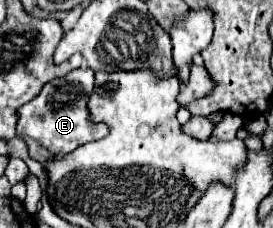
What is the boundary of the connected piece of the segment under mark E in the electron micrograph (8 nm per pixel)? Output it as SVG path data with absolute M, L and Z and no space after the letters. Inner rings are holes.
M86 67L74 69L64 77L52 79L48 85L44 85L44 89L36 99L18 109L18 123L16 123L18 137L28 135L42 149L48 149L54 155L68 155L84 143L106 137L108 125L94 123L88 113L88 97L92 93L92 87L94 87L94 71Z

